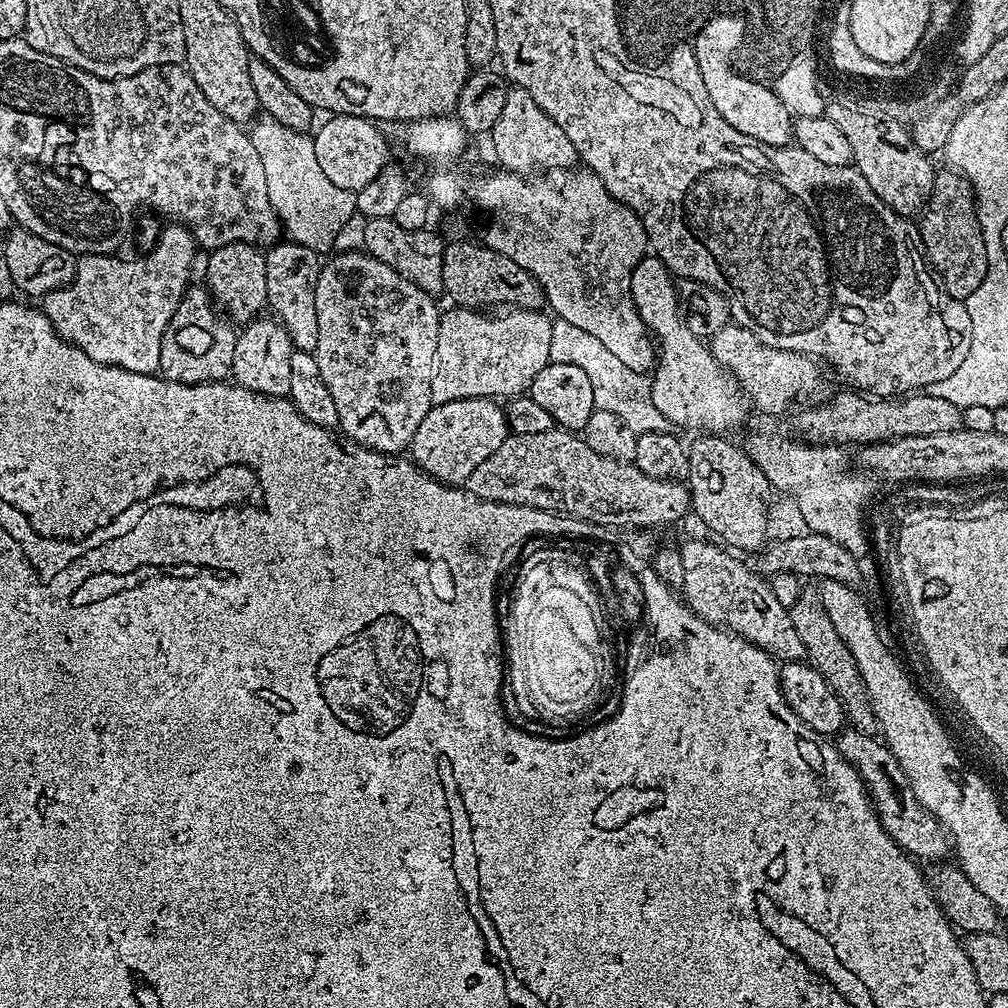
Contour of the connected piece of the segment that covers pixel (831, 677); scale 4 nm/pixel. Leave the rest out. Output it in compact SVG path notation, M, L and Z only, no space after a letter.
M801 587L798 602L794 602L794 606L788 609L788 613L794 622L794 630L798 630L798 638L802 638L807 663L816 668L818 674L822 674L822 678L826 678L830 690L834 690L834 694L838 694L844 707L847 723L858 729L859 732L875 733L878 728L876 715L870 706L868 695L864 692L862 674L858 670L850 650L846 650L842 638L838 638L838 632L834 630L834 622L830 622L830 614L826 614L821 589L819 587Z

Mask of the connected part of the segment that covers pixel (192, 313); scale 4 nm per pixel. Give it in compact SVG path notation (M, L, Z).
M190 286L184 291L183 298L168 320L166 334L162 334L159 375L179 384L214 384L227 381L234 362L237 335L233 321L214 307L212 293L207 287Z

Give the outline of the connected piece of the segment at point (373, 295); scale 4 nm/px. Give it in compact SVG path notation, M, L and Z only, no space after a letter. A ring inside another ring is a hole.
M357 250L351 252L337 252L332 256L333 260L319 265L317 282L314 284L314 305L318 318L318 342L314 351L318 370L322 373L322 382L330 389L330 395L334 398L334 406L338 410L338 428L344 431L356 444L369 448L372 452L384 452L383 454L400 454L411 445L414 433L418 431L418 425L422 418L432 409L430 398L430 374L434 362L434 350L438 350L438 326L442 315L442 308L435 304L433 293L414 286L398 270L386 266L386 262L378 262L378 258L369 256L367 251Z

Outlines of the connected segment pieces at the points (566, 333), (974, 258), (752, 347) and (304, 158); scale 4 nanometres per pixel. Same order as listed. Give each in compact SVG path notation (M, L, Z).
M556 318L552 320L550 334L550 361L553 364L569 364L586 370L590 387L594 390L597 408L610 410L630 426L637 434L641 432L663 432L669 427L668 421L652 401L652 381L645 373L630 370L611 350L606 350L594 334L573 326L571 322Z
M955 170L947 171L937 171L918 227L922 251L943 291L953 300L964 302L978 290L978 286L982 286L982 278L986 278L990 246L982 238L970 182Z
M735 322L722 326L722 330L710 338L710 351L738 388L740 383L739 391L744 391L752 399L753 406L768 416L782 415L799 396L810 395L820 384L821 365L813 357L766 346L750 334L750 330Z
M260 118L251 125L250 135L254 150L258 150L258 158L262 158L270 206L274 206L277 216L286 225L287 235L317 254L328 252L338 230L357 211L356 193L339 189L326 178L318 166L313 137L308 132L295 132L290 130L290 126L282 126L282 122Z

